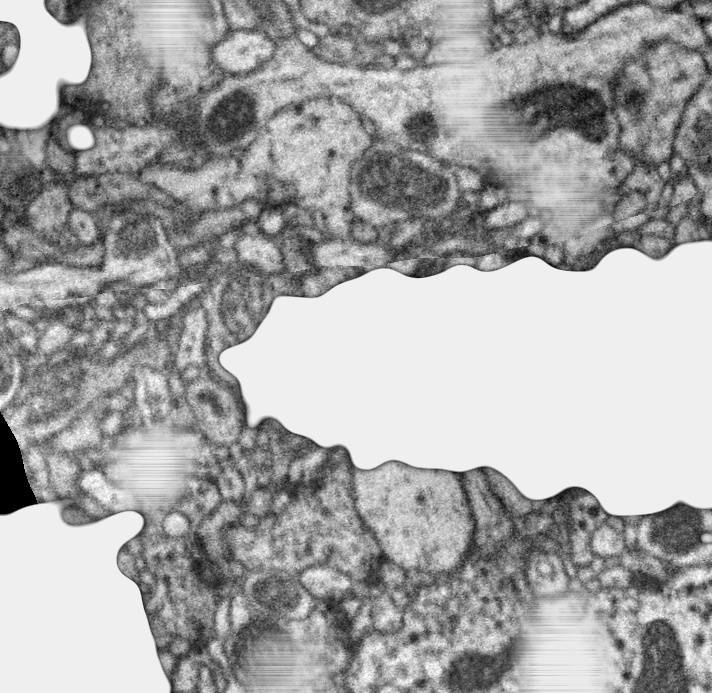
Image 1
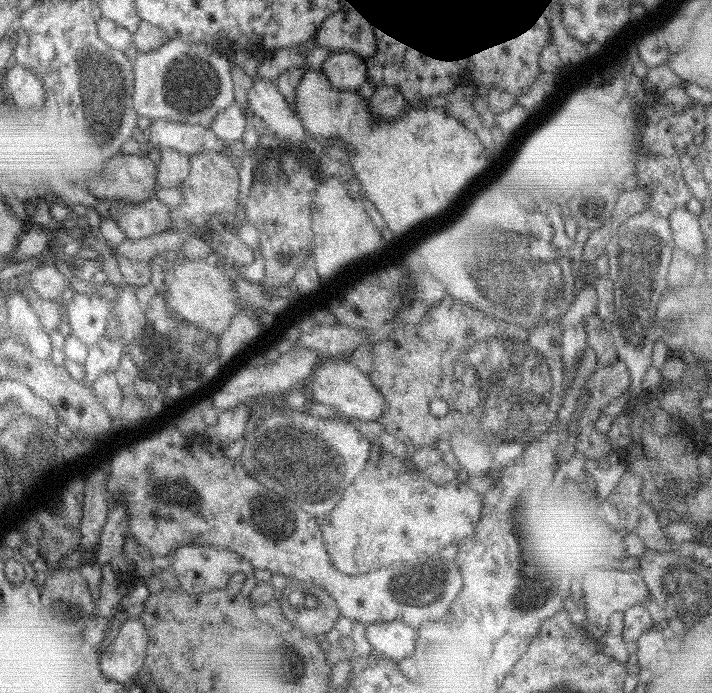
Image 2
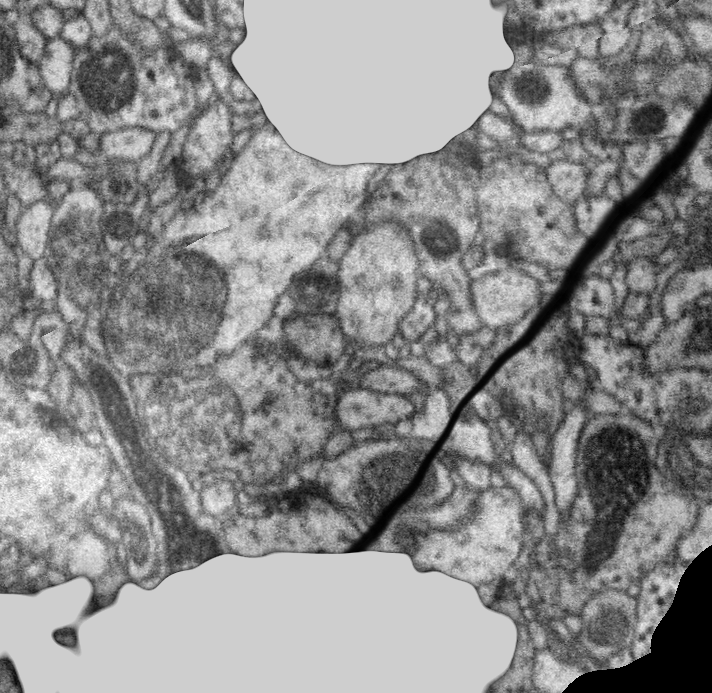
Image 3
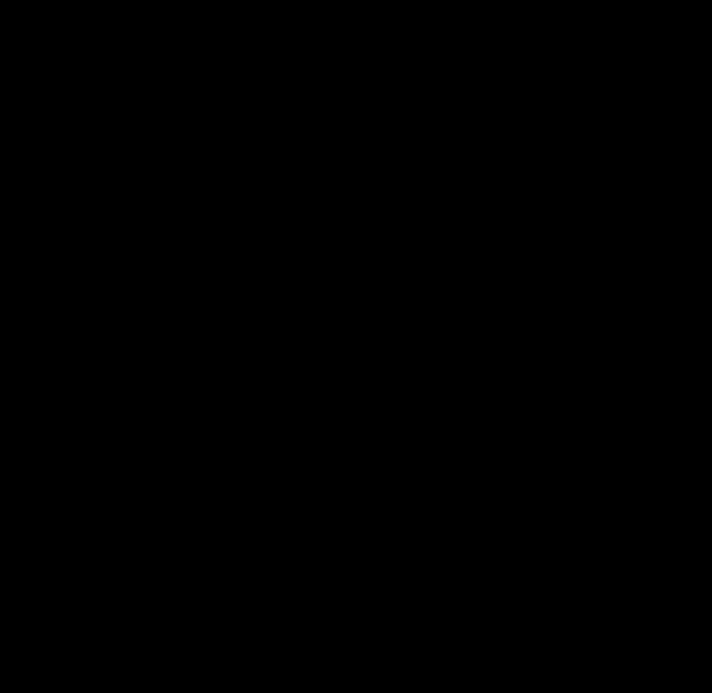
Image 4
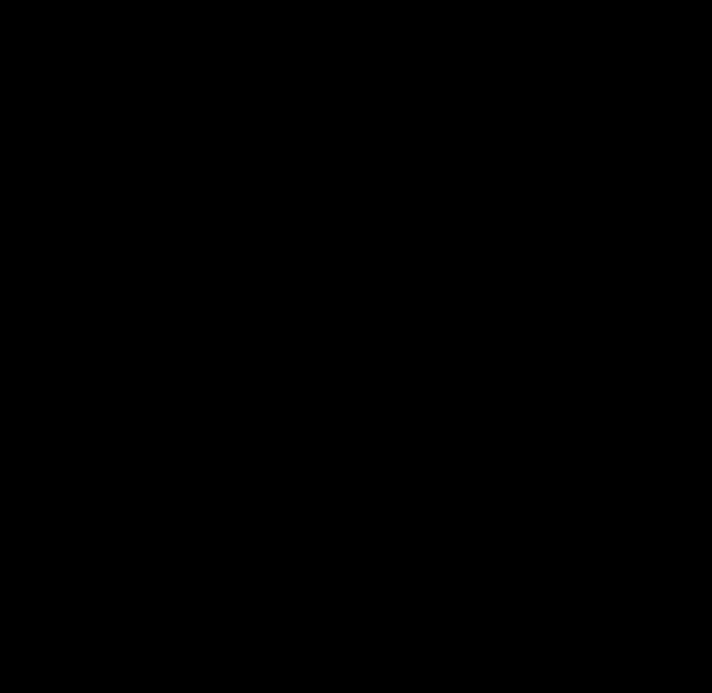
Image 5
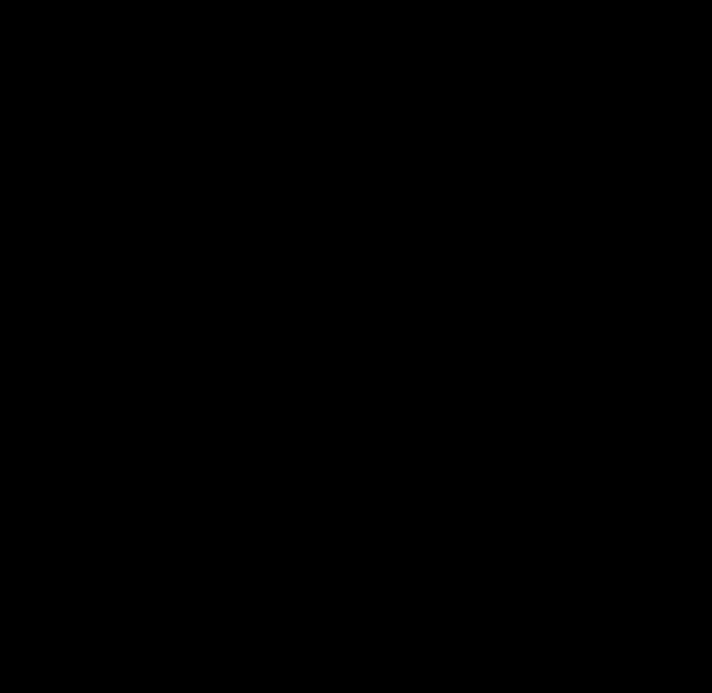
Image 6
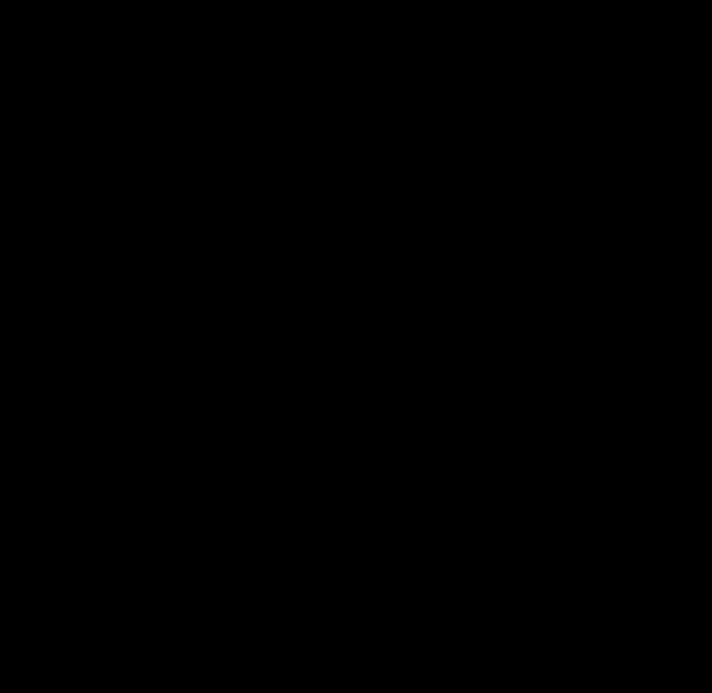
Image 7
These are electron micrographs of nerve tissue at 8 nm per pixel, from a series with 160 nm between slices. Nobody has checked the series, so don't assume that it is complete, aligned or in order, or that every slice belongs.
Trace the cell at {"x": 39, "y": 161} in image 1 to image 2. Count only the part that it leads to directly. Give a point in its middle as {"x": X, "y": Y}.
{"x": 651, "y": 651}

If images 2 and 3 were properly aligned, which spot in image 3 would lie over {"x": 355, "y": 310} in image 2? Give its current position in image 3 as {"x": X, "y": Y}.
{"x": 331, "y": 348}

